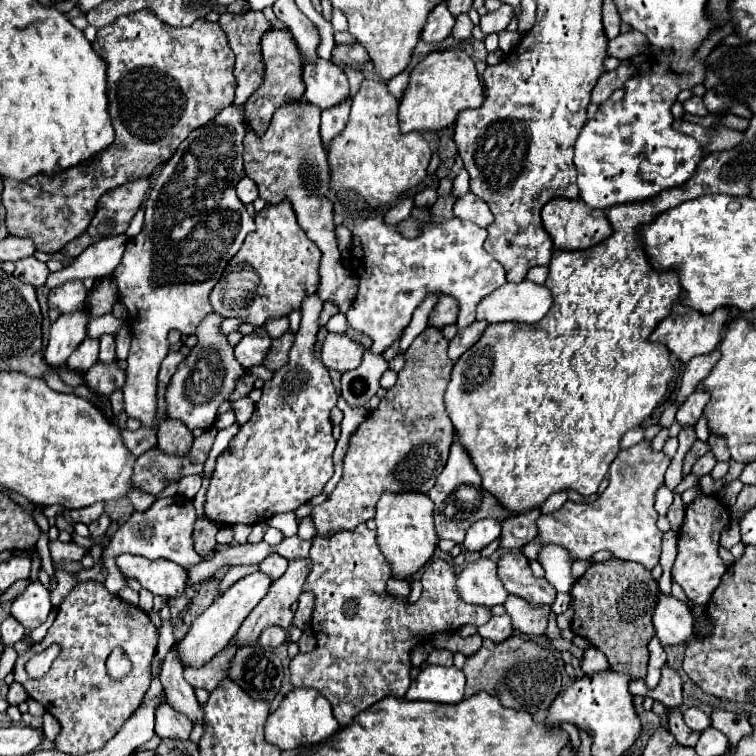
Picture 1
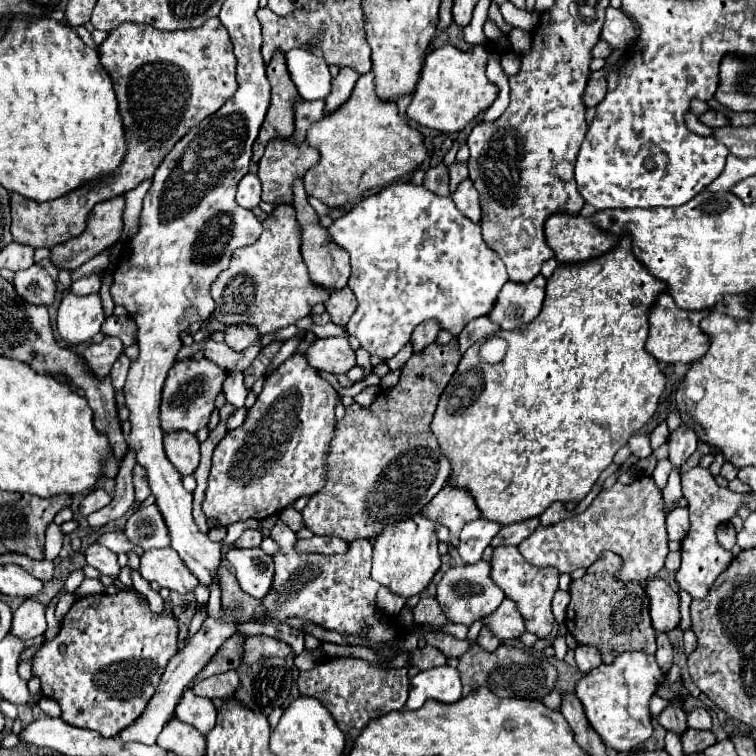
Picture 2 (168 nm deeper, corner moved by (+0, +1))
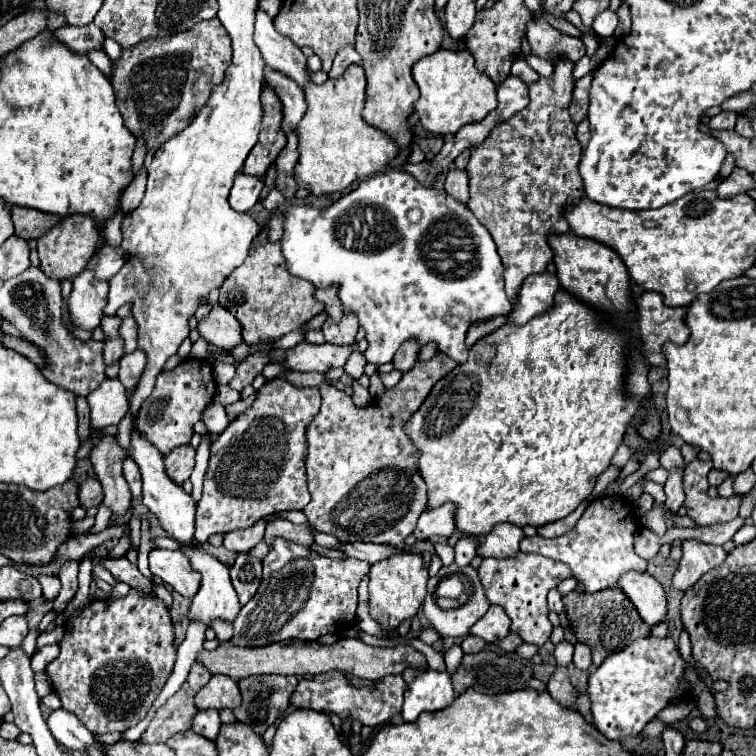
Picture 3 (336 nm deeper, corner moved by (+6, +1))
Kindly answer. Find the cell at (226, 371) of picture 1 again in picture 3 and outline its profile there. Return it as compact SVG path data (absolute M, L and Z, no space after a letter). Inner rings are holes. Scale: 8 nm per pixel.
M187 359L179 363L171 371L163 371L157 377L153 393L145 399L139 417L137 429L163 453L167 455L169 449L187 445L193 435L193 425L201 419L205 407L213 401L217 391L213 379L213 365L201 359Z

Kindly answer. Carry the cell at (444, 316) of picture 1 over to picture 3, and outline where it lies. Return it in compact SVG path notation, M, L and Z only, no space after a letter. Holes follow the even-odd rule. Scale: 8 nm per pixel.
M407 339L407 341L399 347L399 351L395 353L395 357L393 357L395 369L397 369L397 371L407 371L407 369L411 369L411 367L415 365L415 361L417 361L417 353L419 353L417 343L413 343L411 339Z

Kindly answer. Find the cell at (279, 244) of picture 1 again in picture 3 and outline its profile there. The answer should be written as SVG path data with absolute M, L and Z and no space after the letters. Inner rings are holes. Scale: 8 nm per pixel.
M259 235L241 267L235 267L223 281L219 289L219 303L239 319L243 325L243 341L253 345L265 339L279 339L321 313L321 303L317 303L313 291L313 283L293 277L287 271L281 243L271 243L265 235Z

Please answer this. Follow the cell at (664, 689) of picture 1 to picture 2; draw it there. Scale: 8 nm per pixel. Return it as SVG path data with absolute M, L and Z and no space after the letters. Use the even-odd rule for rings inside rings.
M675 697L673 699L673 705L671 707L667 707L659 717L657 717L657 721L667 729L667 731L673 731L673 733L677 733L677 735L681 735L685 729L687 729L687 715L685 715L685 711L679 707L679 697Z

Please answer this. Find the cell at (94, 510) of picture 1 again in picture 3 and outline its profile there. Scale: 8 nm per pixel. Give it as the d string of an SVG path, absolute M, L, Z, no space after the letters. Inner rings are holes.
M87 479L79 487L79 503L83 509L97 507L103 501L103 487L97 479Z

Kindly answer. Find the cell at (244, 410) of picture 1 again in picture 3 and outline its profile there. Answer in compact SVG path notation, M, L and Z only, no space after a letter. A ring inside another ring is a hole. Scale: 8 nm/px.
M211 401L211 403L207 405L201 421L207 425L207 431L209 431L211 435L223 433L223 429L231 423L231 419L229 419L229 415L225 413L223 405L217 403L217 401Z

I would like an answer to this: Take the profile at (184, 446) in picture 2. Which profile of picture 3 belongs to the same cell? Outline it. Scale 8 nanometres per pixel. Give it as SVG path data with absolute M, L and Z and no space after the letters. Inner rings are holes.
M191 445L185 447L175 447L167 457L165 457L165 471L175 483L183 483L189 479L191 471L195 467L195 449Z

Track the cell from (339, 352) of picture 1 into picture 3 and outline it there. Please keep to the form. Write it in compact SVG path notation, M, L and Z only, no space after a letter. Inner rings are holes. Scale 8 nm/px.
M307 341L287 349L285 363L293 371L317 371L317 373L327 373L329 369L343 367L351 355L353 347L351 345L333 345L333 343L323 343L323 345L311 345Z

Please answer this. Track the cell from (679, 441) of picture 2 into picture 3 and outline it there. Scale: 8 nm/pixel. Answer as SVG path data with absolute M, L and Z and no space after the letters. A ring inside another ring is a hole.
M675 467L669 471L669 479L665 483L665 495L667 501L665 505L669 507L671 513L677 513L677 509L683 505L685 501L685 491L683 491L683 469Z

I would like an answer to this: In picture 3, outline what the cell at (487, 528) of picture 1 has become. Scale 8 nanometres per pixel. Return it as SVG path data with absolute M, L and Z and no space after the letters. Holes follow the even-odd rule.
M461 535L455 545L455 563L459 567L469 565L477 553L477 545L479 545L479 539L475 535Z

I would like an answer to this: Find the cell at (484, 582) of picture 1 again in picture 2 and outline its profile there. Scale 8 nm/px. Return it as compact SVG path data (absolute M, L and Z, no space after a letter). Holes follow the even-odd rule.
M479 561L473 565L461 565L461 567L449 567L443 575L443 579L437 585L437 601L441 605L441 609L445 611L447 621L451 623L461 623L471 627L475 621L491 615L503 601L503 593L499 591L499 587L495 587L495 583L489 577L489 563L487 561Z

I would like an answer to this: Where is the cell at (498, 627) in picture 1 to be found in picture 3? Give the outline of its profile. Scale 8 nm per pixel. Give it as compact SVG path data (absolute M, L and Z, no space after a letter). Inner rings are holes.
M467 635L467 637L463 639L463 643L461 643L461 647L463 647L465 653L479 653L479 651L485 649L485 645L487 645L487 643L485 643L481 637L473 637L473 635Z

